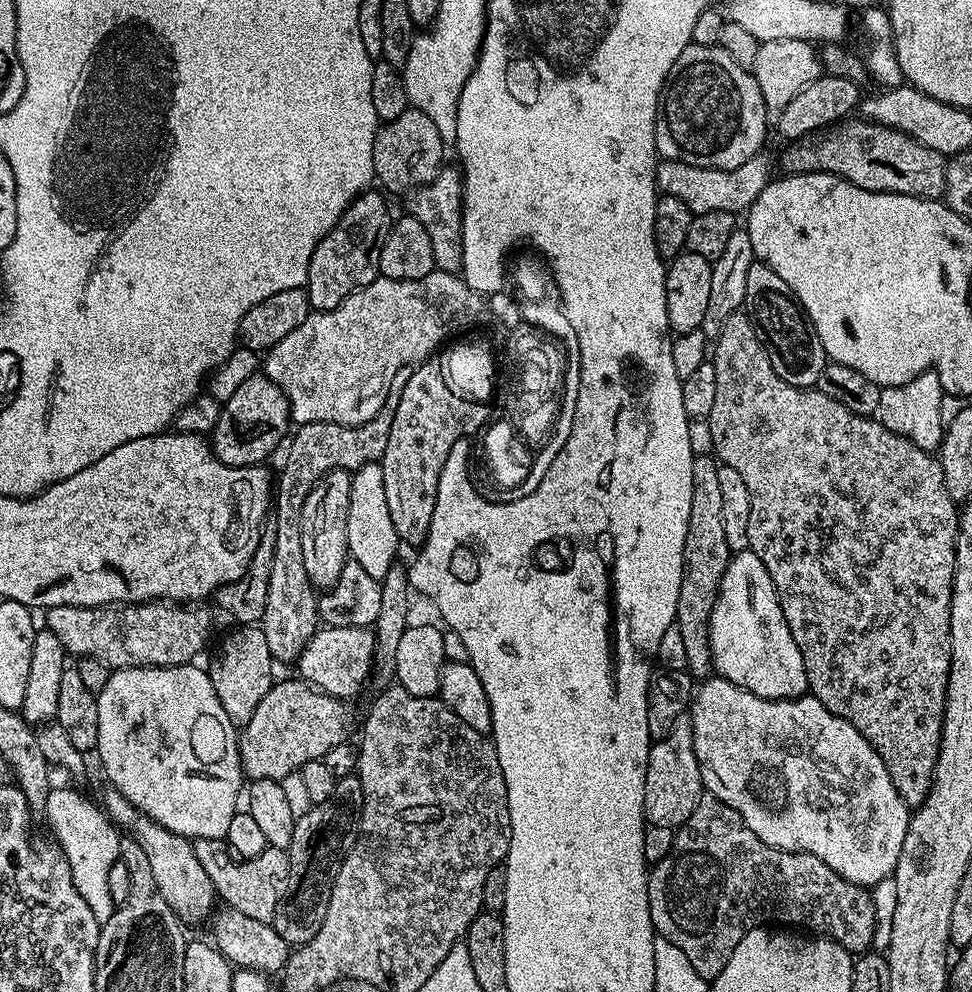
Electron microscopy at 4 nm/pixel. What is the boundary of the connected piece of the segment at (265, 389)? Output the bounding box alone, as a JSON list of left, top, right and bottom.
[210,374,292,468]

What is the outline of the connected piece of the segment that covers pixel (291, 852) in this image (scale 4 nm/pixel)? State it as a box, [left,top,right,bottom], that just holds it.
[270,774,362,946]

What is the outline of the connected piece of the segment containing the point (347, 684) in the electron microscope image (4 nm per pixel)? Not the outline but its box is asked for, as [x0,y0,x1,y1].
[298,626,375,698]

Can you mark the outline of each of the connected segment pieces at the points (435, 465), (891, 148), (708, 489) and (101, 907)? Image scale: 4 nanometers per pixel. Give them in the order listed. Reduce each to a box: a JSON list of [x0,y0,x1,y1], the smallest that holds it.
[[378,362,485,546],[782,118,947,199],[674,455,733,678],[43,786,121,922]]

